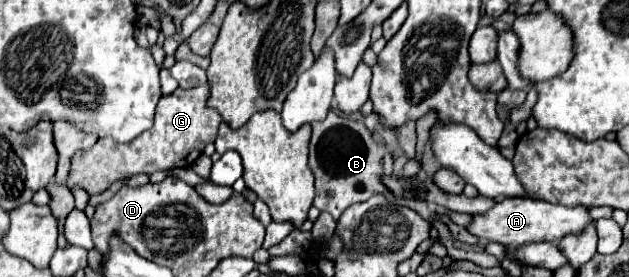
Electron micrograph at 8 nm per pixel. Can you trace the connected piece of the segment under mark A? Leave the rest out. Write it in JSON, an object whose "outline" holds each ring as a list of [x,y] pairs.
{"outline":[[[515,197],[515,199],[501,199],[487,213],[473,215],[471,223],[467,225],[467,231],[479,239],[495,241],[509,249],[515,249],[519,245],[535,241],[559,243],[567,233],[579,233],[587,223],[591,223],[591,217],[589,209],[585,207],[563,207],[547,203],[543,199]]]}

